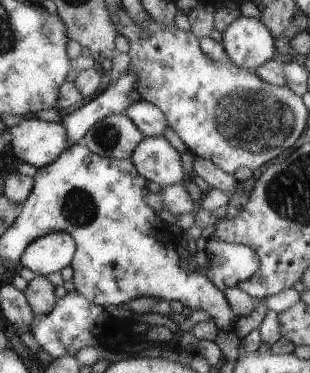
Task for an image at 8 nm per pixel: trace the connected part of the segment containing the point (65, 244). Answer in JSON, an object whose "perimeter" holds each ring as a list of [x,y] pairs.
{"perimeter":[[[50,232],[26,246],[20,264],[38,275],[54,274],[70,266],[78,252],[75,239],[65,232]]]}

